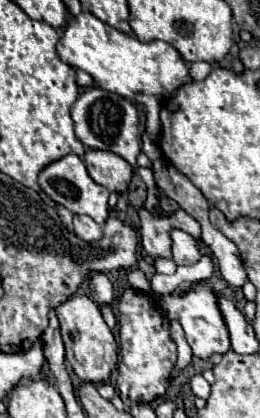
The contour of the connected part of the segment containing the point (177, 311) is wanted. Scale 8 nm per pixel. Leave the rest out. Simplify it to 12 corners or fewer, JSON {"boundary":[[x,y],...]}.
{"boundary":[[212,288],[147,293],[178,318],[196,358],[224,356],[228,330]]}

